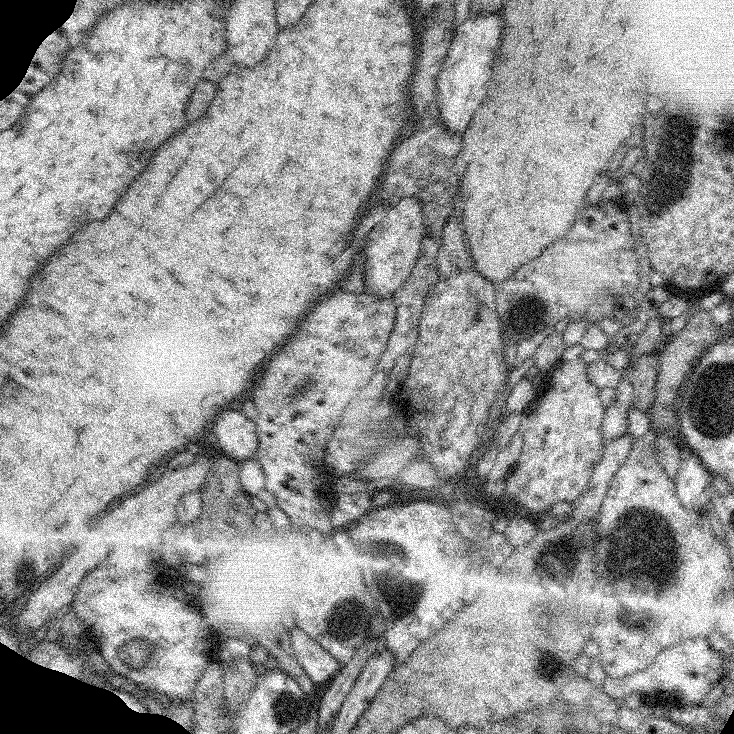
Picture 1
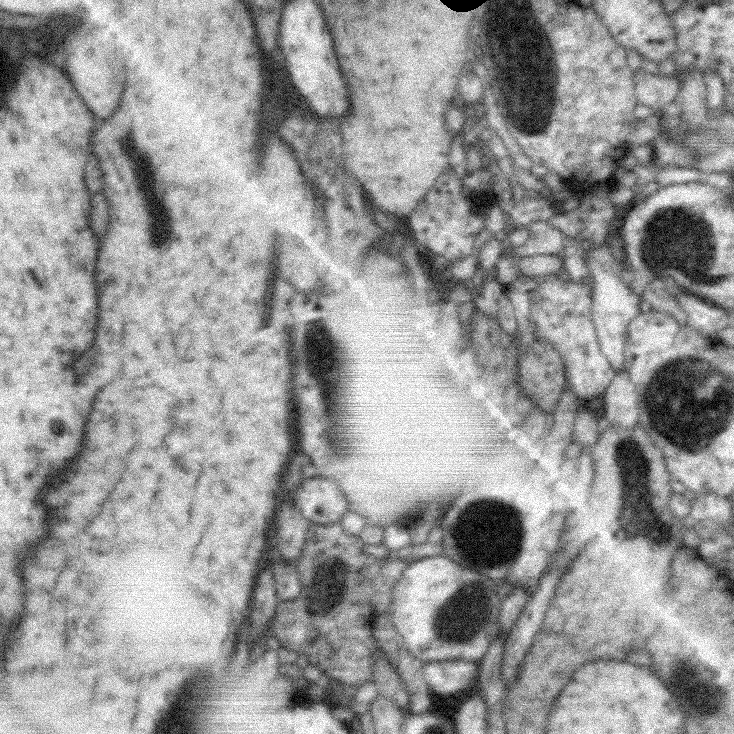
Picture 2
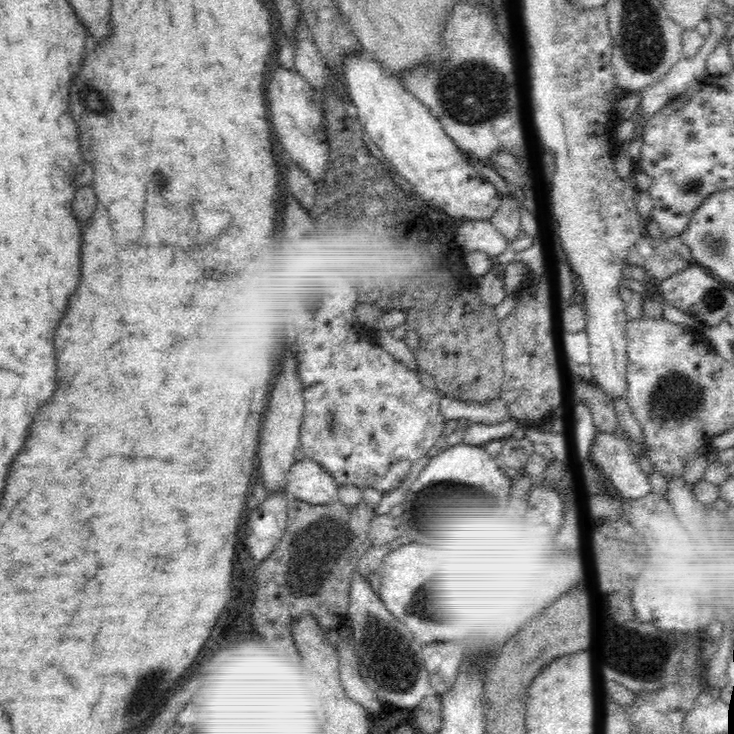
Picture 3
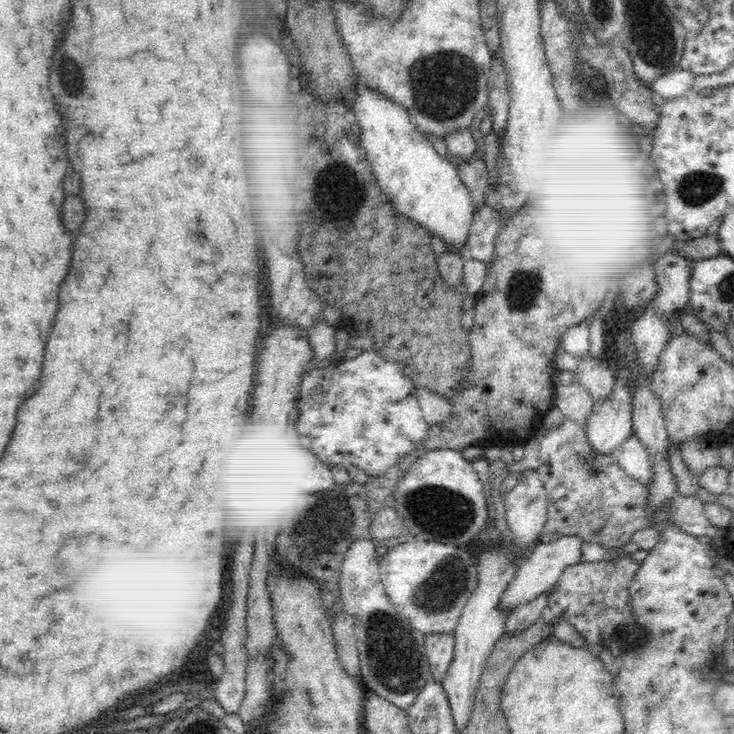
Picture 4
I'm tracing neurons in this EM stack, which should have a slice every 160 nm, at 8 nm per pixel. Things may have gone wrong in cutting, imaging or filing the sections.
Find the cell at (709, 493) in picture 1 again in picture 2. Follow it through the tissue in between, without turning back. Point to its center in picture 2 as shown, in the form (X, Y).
(711, 321)

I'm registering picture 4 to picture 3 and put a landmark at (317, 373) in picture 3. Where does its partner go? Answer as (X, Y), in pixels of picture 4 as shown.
(306, 378)

